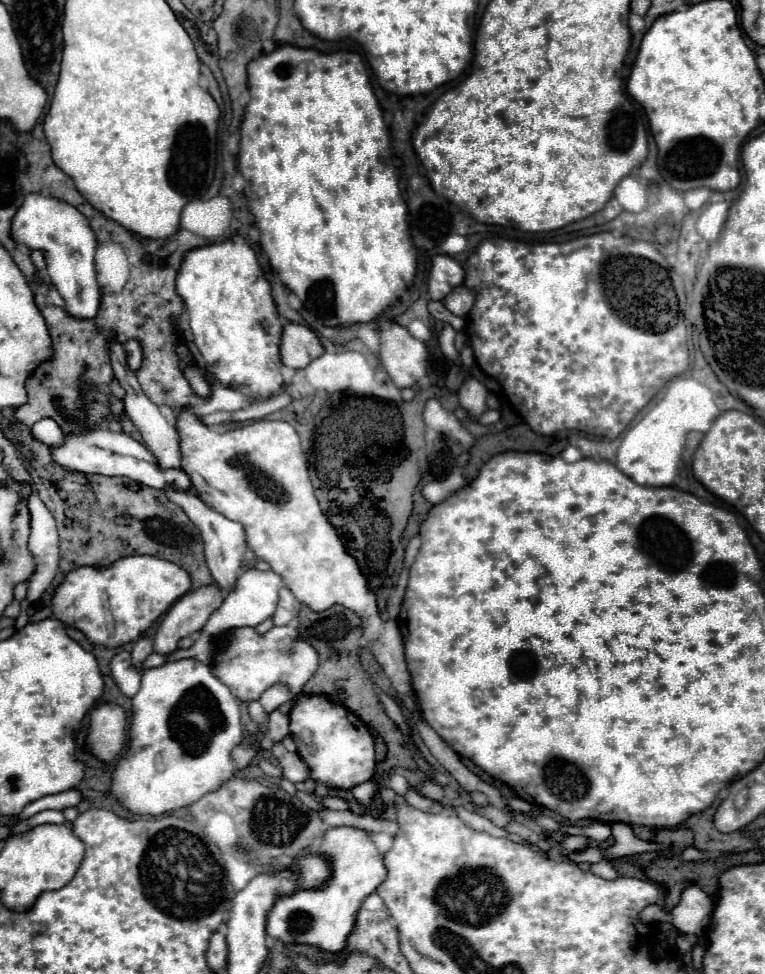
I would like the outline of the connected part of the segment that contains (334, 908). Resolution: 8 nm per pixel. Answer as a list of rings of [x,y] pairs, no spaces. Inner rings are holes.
[[[330,828],[314,848],[318,856],[330,862],[332,876],[322,888],[296,890],[290,896],[276,898],[268,912],[266,932],[308,932],[314,946],[320,946],[326,952],[340,952],[352,932],[360,902],[382,884],[386,868],[382,854],[370,836],[358,828]]]

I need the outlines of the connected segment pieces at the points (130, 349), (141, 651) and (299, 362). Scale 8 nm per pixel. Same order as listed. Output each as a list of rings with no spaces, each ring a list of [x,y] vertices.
[[[132,338],[132,340],[128,340],[128,342],[124,344],[124,350],[126,350],[126,358],[128,358],[128,366],[130,366],[132,370],[138,370],[138,368],[140,368],[140,364],[142,364],[142,358],[144,358],[140,342]]]
[[[142,636],[134,642],[134,648],[132,648],[132,664],[142,670],[142,662],[146,660],[146,656],[152,654],[152,638],[150,636]]]
[[[294,322],[284,324],[280,338],[280,360],[284,366],[294,370],[306,368],[322,352],[324,348],[312,330]]]

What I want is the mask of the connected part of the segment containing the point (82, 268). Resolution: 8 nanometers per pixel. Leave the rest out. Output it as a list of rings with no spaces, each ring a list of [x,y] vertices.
[[[38,192],[26,194],[20,212],[16,212],[16,220],[12,220],[12,238],[18,244],[42,250],[48,264],[48,276],[62,300],[66,302],[66,312],[70,316],[84,320],[96,316],[102,296],[94,268],[94,254],[98,242],[88,218],[76,206]]]

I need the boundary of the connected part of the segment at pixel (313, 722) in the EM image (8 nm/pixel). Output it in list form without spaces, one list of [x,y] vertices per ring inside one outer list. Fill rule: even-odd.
[[[300,696],[290,712],[290,734],[316,782],[350,790],[374,776],[374,740],[366,724],[344,706],[332,704],[324,696]]]

